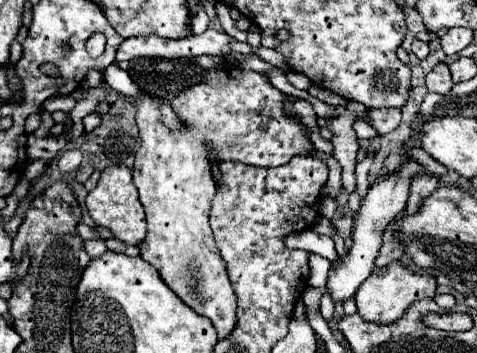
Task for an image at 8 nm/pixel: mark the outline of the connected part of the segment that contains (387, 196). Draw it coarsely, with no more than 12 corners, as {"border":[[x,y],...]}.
{"border":[[412,176],[376,182],[360,204],[348,256],[330,268],[332,302],[354,298],[372,274],[382,232],[402,212]]}

